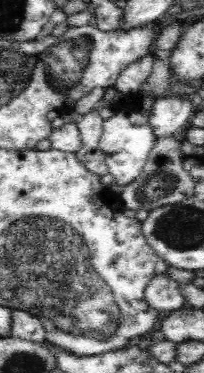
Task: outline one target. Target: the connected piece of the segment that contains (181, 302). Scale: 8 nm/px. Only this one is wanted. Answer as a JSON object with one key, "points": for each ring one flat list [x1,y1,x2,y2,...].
{"points":[[162,273,152,278,145,289,145,299,150,307,164,313,186,307,185,297,179,292,179,283]]}

